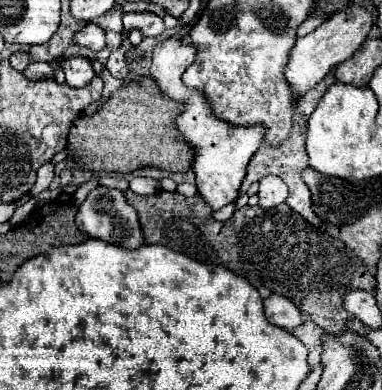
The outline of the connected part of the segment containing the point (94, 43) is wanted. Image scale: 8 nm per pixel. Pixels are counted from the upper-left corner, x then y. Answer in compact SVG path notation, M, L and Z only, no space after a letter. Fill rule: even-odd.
M96 23L84 25L80 31L74 33L72 41L78 43L80 47L88 47L90 51L100 51L100 49L106 45L106 41L104 41L104 31L102 31Z

